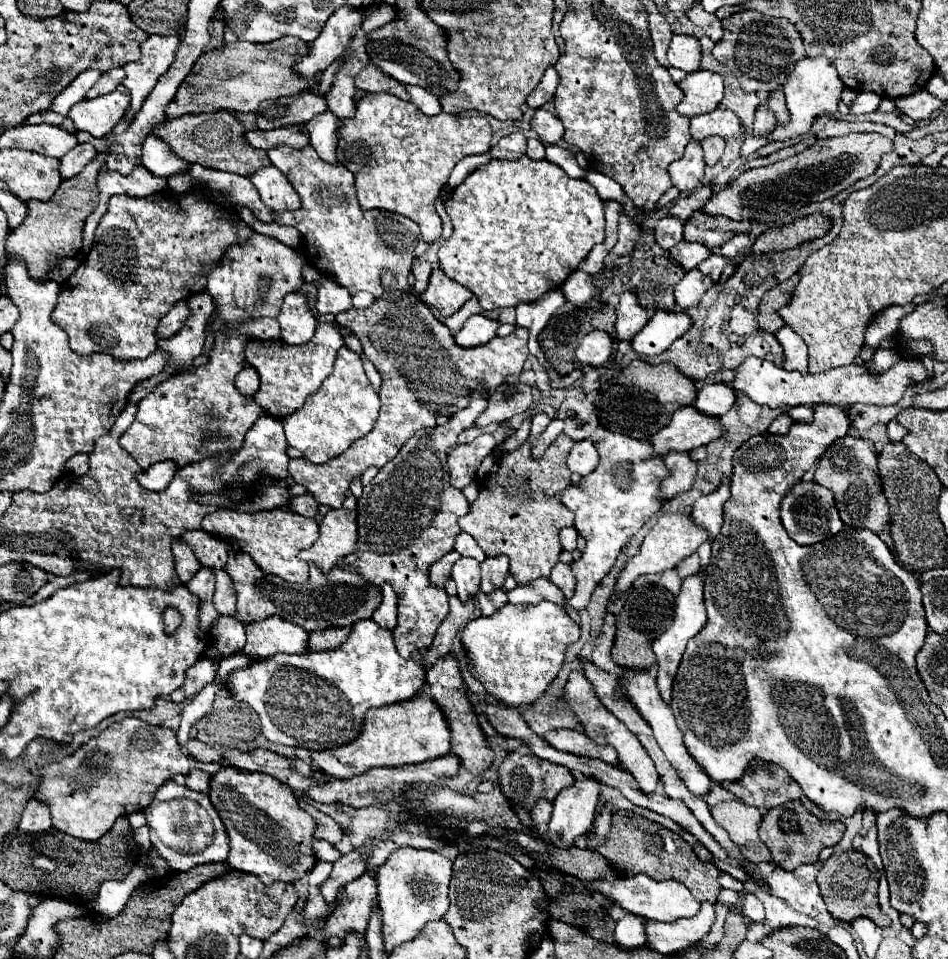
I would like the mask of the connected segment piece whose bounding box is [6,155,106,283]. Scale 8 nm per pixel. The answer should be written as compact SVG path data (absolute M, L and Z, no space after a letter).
M98 155L90 161L74 179L62 181L58 191L50 201L28 201L28 215L20 227L10 231L6 239L6 255L12 259L24 259L28 267L28 275L34 281L44 283L48 279L50 267L54 267L60 259L76 257L82 251L82 227L86 217L98 205L98 189L94 183L94 175L98 175L104 165L106 155Z

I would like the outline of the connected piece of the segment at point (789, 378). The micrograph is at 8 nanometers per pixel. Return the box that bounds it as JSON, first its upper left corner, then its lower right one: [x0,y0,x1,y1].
[732,357,926,407]

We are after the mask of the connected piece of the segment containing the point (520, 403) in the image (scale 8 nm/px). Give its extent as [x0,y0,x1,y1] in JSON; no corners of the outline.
[474,383,534,427]

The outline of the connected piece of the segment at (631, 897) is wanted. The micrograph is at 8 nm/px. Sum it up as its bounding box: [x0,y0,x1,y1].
[588,875,700,921]

